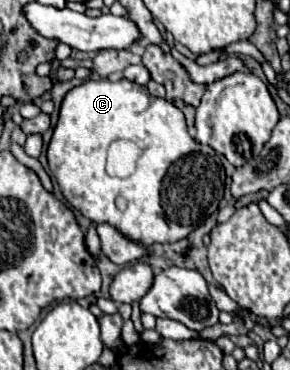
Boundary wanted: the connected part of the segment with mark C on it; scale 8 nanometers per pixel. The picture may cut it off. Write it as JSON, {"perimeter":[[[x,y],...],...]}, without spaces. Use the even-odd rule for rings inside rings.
{"perimeter":[[[85,80],[67,92],[61,104],[59,122],[53,130],[53,138],[47,150],[49,168],[67,198],[67,202],[77,208],[91,222],[107,222],[121,230],[127,238],[141,242],[143,246],[151,246],[157,242],[177,242],[187,238],[199,224],[205,222],[209,214],[213,214],[223,198],[223,172],[217,156],[215,166],[215,150],[203,144],[197,144],[185,124],[183,112],[163,98],[155,98],[147,92],[145,86],[139,86],[131,80]],[[113,140],[133,140],[141,148],[141,158],[137,162],[137,170],[129,178],[109,176],[105,170],[107,148]]]}

